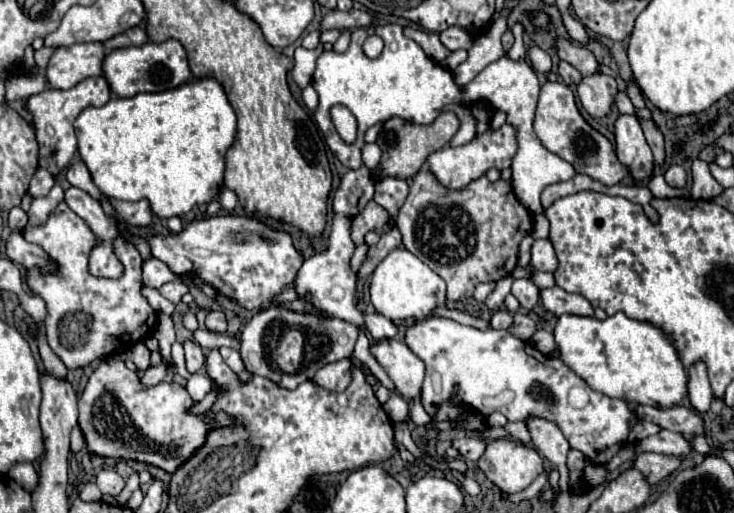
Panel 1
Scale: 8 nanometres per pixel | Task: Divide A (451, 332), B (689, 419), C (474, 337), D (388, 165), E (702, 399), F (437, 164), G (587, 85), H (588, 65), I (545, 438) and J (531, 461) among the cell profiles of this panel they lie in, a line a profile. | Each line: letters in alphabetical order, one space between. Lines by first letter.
A C
B
D
E
F
G
H
I
J

